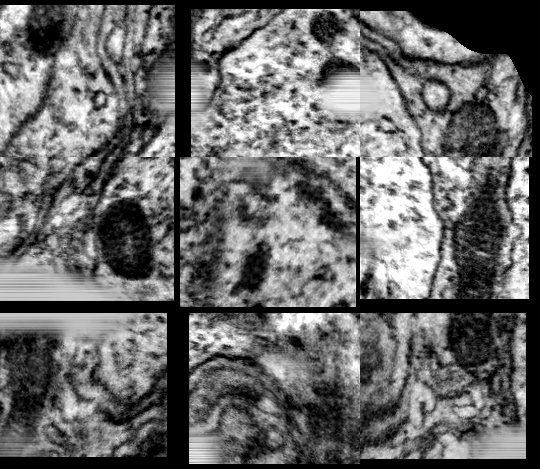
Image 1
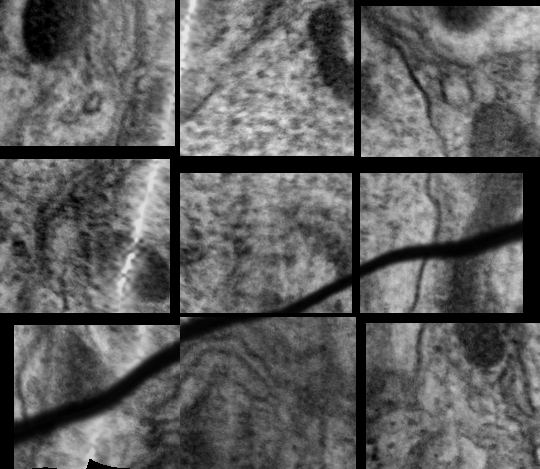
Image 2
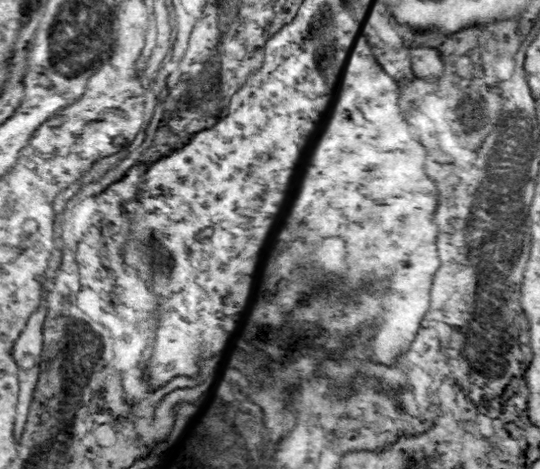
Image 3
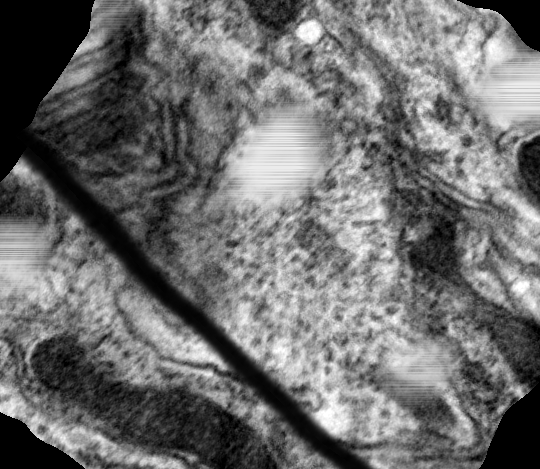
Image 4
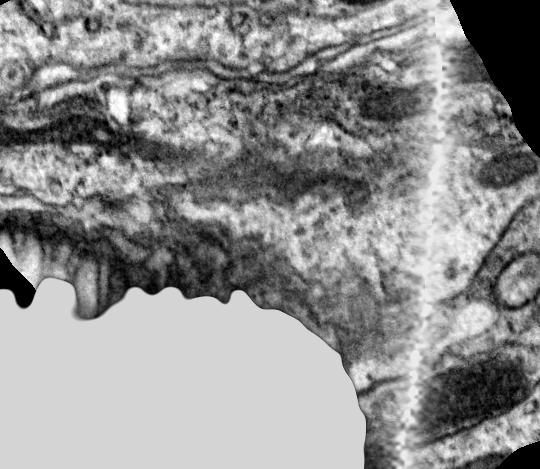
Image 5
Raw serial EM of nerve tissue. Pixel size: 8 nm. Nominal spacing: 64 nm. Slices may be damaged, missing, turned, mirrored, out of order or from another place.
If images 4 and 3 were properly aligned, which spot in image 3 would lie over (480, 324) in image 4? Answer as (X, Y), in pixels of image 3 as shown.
(240, 22)

